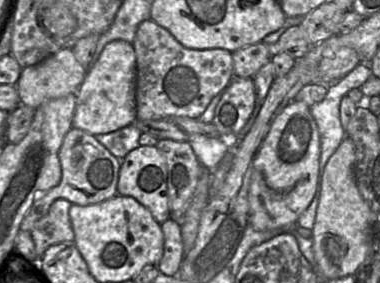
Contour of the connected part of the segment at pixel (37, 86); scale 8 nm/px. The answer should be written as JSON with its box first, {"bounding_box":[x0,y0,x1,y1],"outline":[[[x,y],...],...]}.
{"bounding_box":[16,48,87,109],"outline":[[[62,48],[42,62],[22,69],[16,83],[21,104],[37,109],[45,102],[76,93],[85,79],[87,68],[76,59],[70,48]]]}

